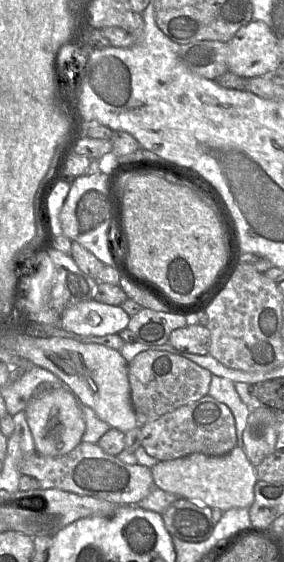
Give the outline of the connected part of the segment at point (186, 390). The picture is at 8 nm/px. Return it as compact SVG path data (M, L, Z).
M143 351L128 363L131 402L138 426L208 394L212 373L191 360L166 351Z

